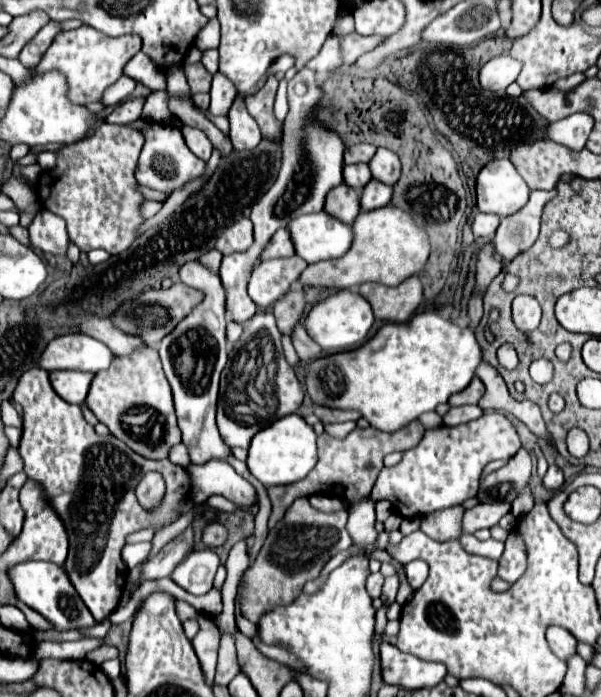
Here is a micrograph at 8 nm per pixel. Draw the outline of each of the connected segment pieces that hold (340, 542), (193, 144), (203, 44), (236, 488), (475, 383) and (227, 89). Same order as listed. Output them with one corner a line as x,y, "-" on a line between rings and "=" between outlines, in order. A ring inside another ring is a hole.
297,498
285,512
283,522
285,528
269,530
255,564
245,574
243,616
253,624
257,624
261,616
271,612
275,606
291,604
301,594
303,584
319,576
329,558
353,546
345,528
347,510
327,514
323,510
315,510
307,498
=
183,126
183,138
185,138
185,142
187,142
187,146
191,148
193,154
197,154
201,160
209,160
213,146
201,130
191,128
191,126
=
217,18
209,20
209,24
197,34
195,46
197,46
201,52
219,46
219,20
217,20
=
209,460
201,466
191,464
187,470
191,474
191,498
195,504
205,504
213,494
227,498
243,512
249,512
257,504
255,488
223,460
=
473,378
471,384
463,390
463,392
457,392
449,398
449,406
463,406
463,404
477,404
479,398
483,396
485,388
483,388
483,382
479,378
=
217,70
213,76
213,84
211,84
211,106
209,106
209,110
213,114
227,116
235,96
237,96
237,88
233,86
233,82
229,78
225,78
223,72

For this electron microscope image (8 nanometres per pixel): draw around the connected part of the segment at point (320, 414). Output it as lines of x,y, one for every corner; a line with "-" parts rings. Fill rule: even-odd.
315,408
315,416
323,424
333,424
333,422
347,422
347,420
359,420
361,414
355,410
333,410
333,408

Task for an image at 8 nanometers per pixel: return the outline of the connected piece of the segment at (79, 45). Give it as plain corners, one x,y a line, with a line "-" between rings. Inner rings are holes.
81,26
77,30
61,32
45,52
43,60
37,66
37,72
63,72
67,84
69,84
69,100
73,104
85,104
85,102
99,102
101,94
107,86
117,82
117,78
123,74
123,66
129,58
133,58
141,50
141,38
135,34
129,36
105,36
97,32
95,28

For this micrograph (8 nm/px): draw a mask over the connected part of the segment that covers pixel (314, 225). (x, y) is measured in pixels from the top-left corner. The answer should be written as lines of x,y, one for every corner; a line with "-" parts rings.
327,212
297,216
287,224
295,254
309,264
343,256
353,240
351,226
339,222

